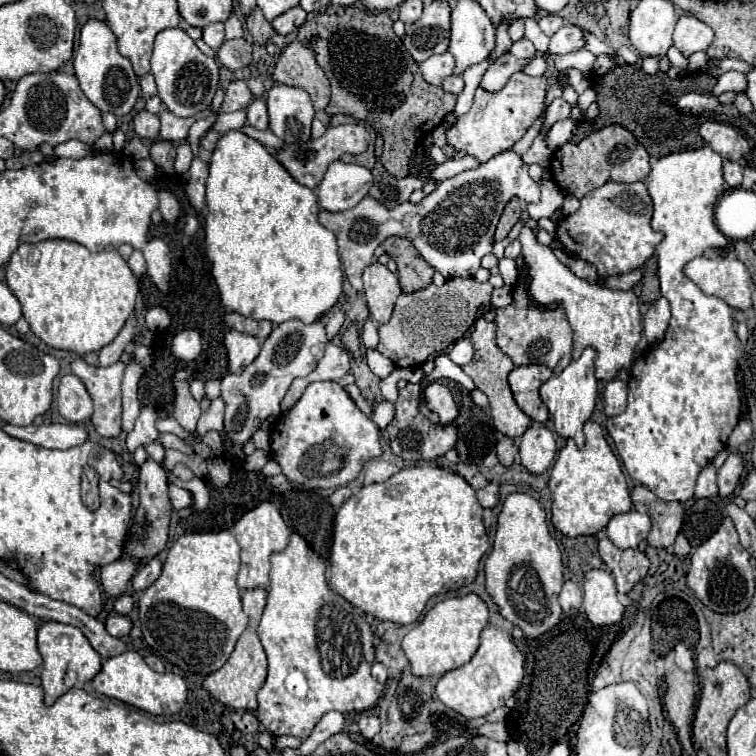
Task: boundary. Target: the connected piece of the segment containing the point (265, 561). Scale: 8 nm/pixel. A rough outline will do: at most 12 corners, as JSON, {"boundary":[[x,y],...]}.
{"boundary":[[271,502],[233,526],[241,590],[269,586],[269,556],[291,530]]}

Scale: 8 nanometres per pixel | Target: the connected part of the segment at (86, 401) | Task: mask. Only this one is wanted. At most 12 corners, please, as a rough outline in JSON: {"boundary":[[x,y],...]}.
{"boundary":[[75,374],[61,376],[59,414],[73,424],[93,414],[93,400]]}

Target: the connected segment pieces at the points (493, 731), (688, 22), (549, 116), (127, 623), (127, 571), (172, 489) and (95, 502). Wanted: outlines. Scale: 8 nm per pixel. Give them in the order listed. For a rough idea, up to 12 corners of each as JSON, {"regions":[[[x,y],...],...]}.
{"regions":[[[485,722],[477,728],[481,736],[507,740],[505,724]],[[683,14],[673,40],[685,56],[709,48],[713,30],[699,18]],[[555,98],[547,108],[541,134],[571,114],[571,104]],[[127,616],[107,618],[107,632],[115,638],[129,636],[133,624]],[[131,560],[101,568],[107,596],[121,596],[135,572]],[[169,486],[175,510],[191,504],[191,494],[179,486]],[[90,466],[82,474],[81,496],[89,510],[99,508],[98,474]]]}

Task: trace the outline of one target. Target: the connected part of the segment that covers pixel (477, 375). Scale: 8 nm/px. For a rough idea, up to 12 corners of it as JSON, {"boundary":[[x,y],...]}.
{"boundary":[[479,318],[469,334],[463,366],[489,398],[493,424],[519,438],[531,418],[513,400],[515,368],[495,344],[495,322]]}

